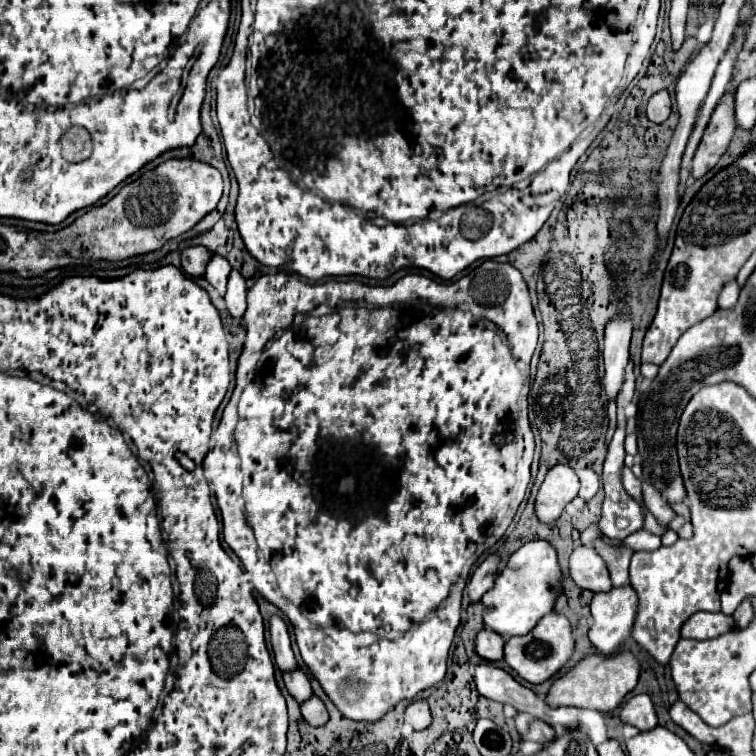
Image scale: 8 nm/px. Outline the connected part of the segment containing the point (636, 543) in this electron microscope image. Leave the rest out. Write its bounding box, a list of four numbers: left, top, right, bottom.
[619,530,661,552]

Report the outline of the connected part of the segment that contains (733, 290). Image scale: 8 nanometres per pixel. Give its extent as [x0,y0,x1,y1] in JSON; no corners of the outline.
[718,280,739,309]

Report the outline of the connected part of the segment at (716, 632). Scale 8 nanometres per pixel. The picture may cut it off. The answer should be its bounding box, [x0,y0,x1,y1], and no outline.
[681,612,735,640]

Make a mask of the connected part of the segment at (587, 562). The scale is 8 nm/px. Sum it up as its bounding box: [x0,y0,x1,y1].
[569,546,613,592]

